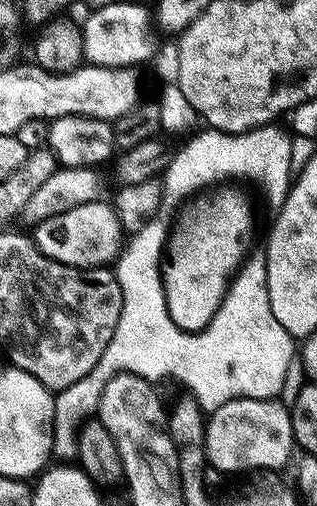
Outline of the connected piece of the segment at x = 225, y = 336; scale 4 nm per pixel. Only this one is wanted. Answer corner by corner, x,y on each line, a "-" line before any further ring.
158,213
149,219
144,229
133,232
125,240
117,257
113,273
118,278
122,290
122,308
120,321
116,321
116,333
112,333
112,341
108,341
108,349
96,361
92,373
80,377
76,385
57,392
54,395
54,450
59,460
70,461
78,454
78,438
76,432
84,420
93,416
98,410
98,402
104,393
104,385
112,377
123,373
138,375
149,379
151,383
161,384
161,379
171,375
178,383
183,383
185,390
194,397
206,413
220,409
233,399
272,399
281,396
282,386
286,383
286,374
290,371
290,362
296,359
296,340
293,335
276,321
272,313
272,301
268,301
268,269
265,254
251,254
238,268
226,296
218,306
218,312
202,331
181,331
172,321
166,304
166,293
162,287
162,264
168,242
168,232
172,223

